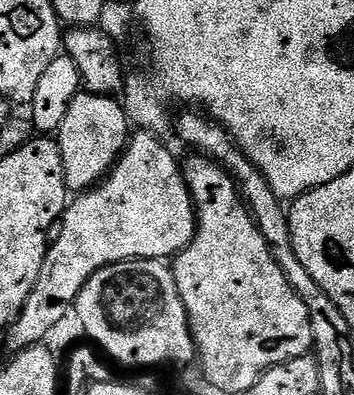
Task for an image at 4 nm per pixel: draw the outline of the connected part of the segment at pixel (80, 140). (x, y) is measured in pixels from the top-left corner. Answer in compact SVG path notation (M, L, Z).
M81 90L74 102L70 102L70 110L66 110L66 118L58 133L69 193L79 194L95 188L111 172L127 148L129 139L130 121L123 103L111 96Z

